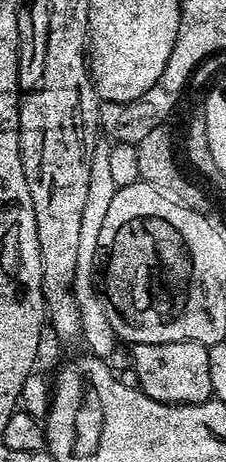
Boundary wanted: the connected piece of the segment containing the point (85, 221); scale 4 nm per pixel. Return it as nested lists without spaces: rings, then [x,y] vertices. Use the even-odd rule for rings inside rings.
[[[106,153],[93,154],[90,161],[90,190],[86,192],[86,205],[82,209],[82,230],[78,232],[78,269],[72,282],[72,292],[82,321],[80,339],[88,346],[85,348],[91,354],[105,361],[111,360],[118,340],[114,333],[114,325],[110,325],[110,320],[106,318],[106,309],[102,305],[97,284],[94,282],[94,268],[98,263],[98,233],[102,233],[102,224],[106,212],[110,210],[110,201],[114,201],[115,192],[114,177],[110,173],[110,157]]]

